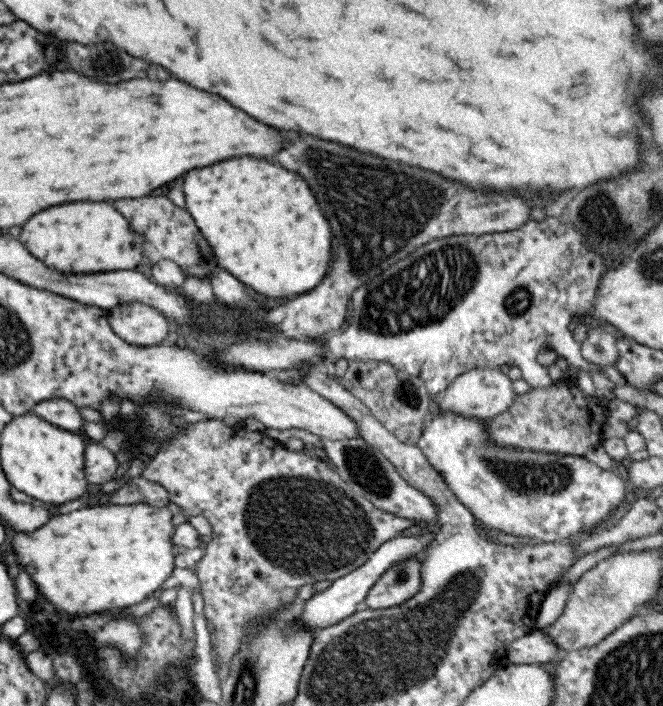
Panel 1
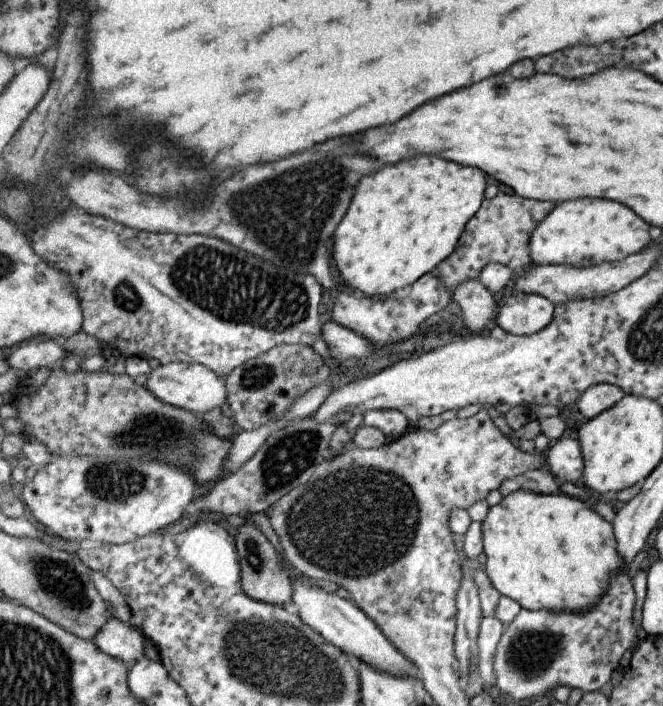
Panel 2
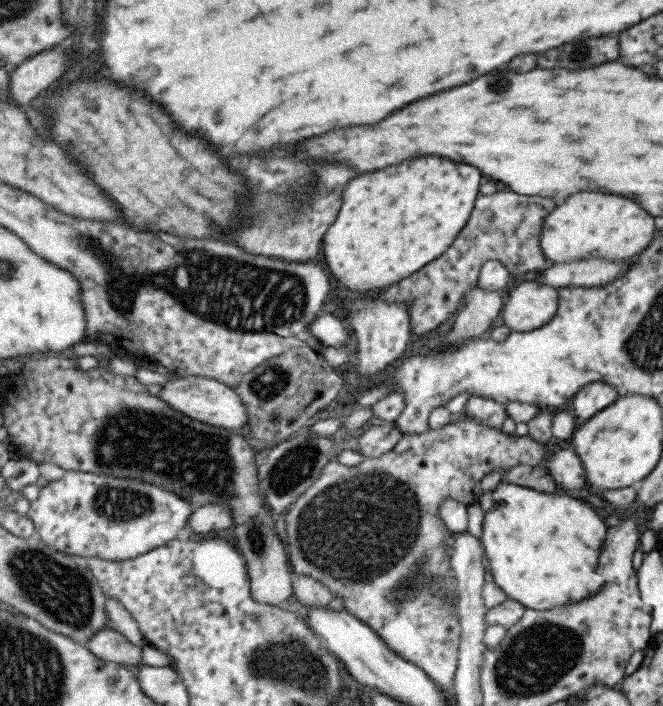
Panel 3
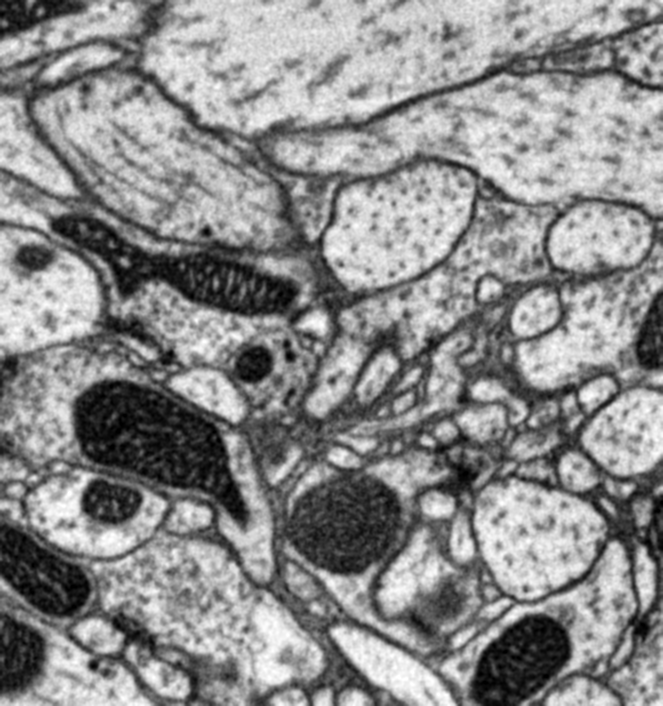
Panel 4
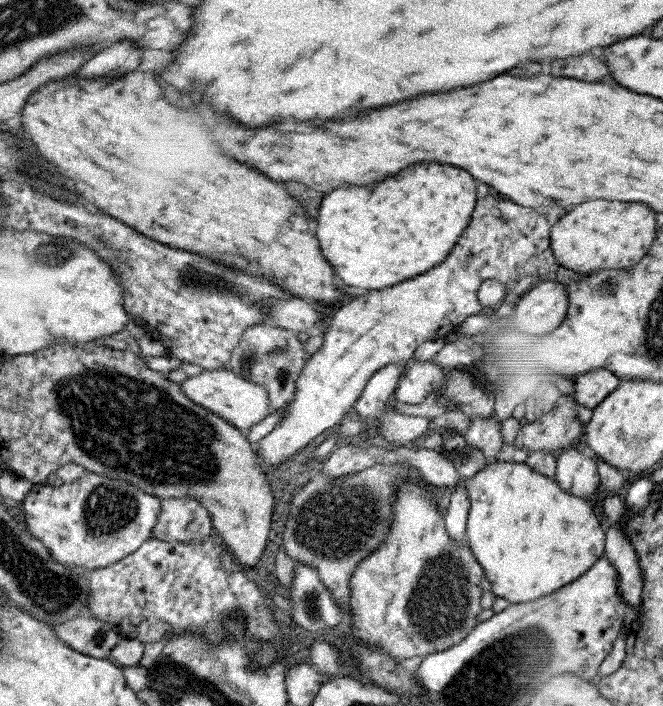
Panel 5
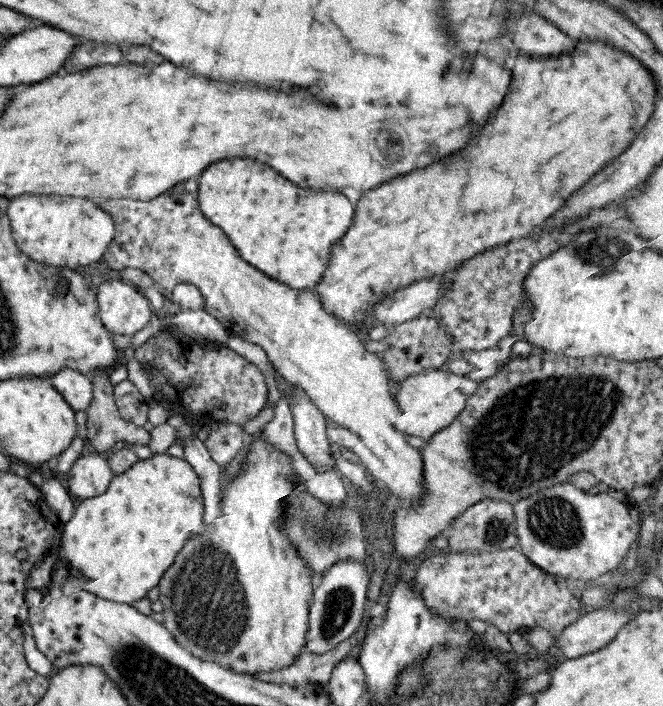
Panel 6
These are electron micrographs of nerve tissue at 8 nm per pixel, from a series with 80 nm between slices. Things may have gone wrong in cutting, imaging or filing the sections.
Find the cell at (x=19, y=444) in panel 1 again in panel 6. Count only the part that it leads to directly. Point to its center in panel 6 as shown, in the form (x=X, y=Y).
(x=34, y=423)

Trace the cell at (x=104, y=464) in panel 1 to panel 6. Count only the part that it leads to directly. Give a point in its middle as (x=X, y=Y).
(x=89, y=476)

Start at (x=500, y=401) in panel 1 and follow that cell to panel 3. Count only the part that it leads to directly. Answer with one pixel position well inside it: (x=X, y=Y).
(x=207, y=400)

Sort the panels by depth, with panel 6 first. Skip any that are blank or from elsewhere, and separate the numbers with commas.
6, 5, 4, 3, 2, 1

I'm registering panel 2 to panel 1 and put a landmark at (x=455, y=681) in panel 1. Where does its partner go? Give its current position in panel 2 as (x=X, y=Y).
(x=209, y=684)

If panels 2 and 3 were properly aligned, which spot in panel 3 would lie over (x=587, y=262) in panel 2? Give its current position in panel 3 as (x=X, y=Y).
(x=589, y=255)

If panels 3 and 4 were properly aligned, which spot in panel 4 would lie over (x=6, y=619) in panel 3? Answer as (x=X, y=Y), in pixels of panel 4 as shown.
(x=3, y=610)

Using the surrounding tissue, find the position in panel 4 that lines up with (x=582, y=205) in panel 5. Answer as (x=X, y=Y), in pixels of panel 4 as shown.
(x=583, y=204)

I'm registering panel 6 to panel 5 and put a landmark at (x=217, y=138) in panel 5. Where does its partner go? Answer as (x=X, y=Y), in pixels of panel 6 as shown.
(x=448, y=132)

